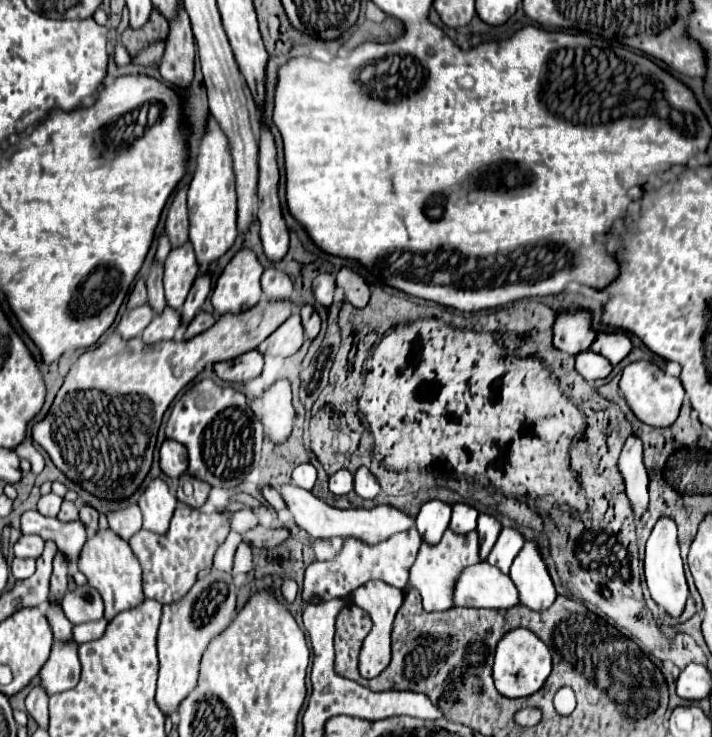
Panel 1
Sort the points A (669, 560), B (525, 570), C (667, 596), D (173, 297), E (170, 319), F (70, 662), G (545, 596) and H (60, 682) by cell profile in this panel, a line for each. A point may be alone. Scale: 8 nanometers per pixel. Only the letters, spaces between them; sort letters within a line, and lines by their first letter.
A C
B G
D
E
F H

